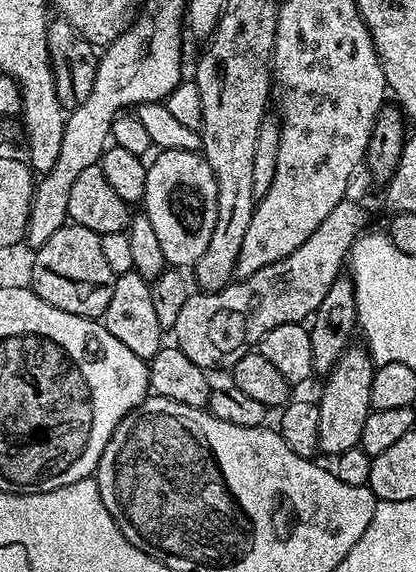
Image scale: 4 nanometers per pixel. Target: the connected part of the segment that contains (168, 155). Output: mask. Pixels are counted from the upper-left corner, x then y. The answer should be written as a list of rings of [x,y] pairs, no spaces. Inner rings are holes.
[[[164,149],[147,165],[145,195],[141,205],[161,242],[168,266],[193,267],[204,255],[217,223],[217,179],[199,153]]]

